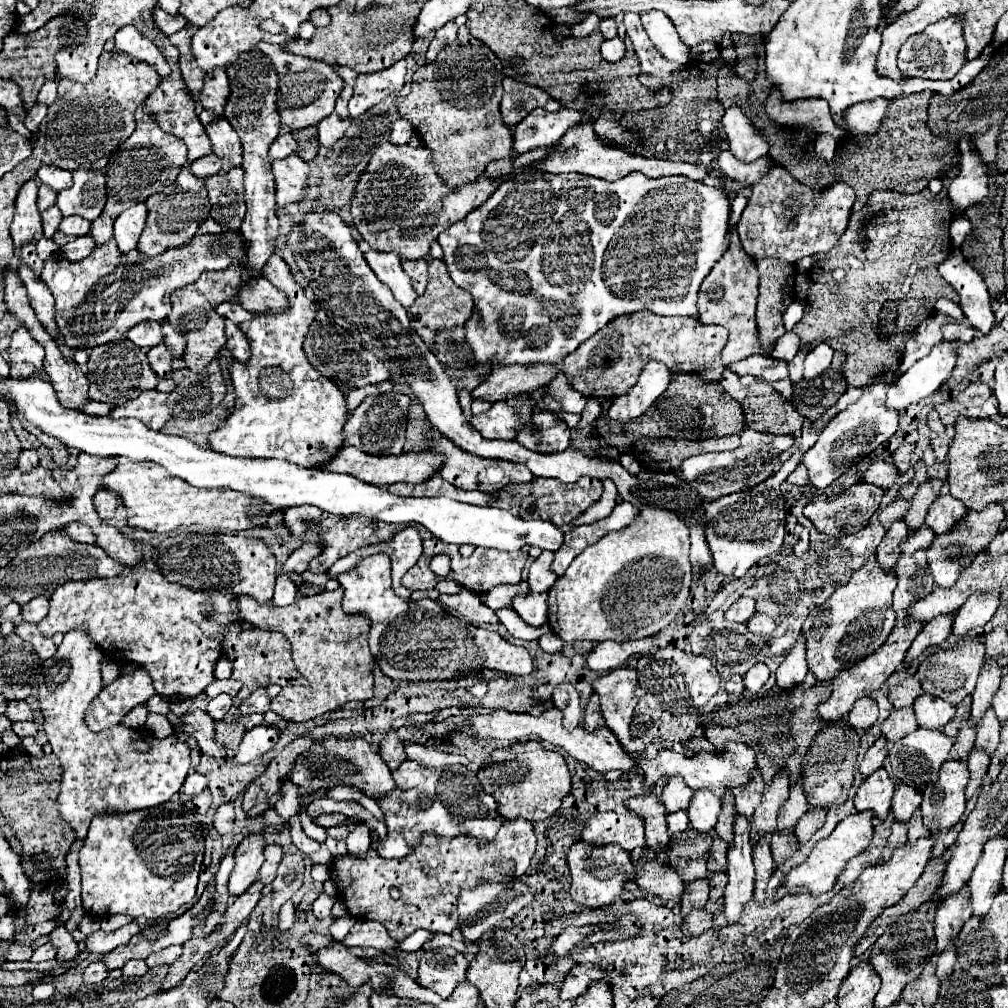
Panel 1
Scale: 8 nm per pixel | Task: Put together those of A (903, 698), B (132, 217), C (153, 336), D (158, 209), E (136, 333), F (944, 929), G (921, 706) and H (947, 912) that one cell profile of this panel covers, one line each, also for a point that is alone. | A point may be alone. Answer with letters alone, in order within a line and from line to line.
A
B
C E
D
F H
G

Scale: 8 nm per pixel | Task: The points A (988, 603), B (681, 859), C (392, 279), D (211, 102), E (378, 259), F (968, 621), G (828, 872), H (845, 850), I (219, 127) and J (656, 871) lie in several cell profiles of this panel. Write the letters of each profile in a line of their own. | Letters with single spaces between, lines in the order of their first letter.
A F
B
C E
D
G H
I
J

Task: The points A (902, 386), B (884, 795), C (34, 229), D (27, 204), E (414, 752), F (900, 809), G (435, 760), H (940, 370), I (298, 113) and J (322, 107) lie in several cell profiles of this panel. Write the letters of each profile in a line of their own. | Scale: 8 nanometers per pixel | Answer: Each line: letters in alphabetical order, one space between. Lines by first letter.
A H
B
C D
E G
F
I J

